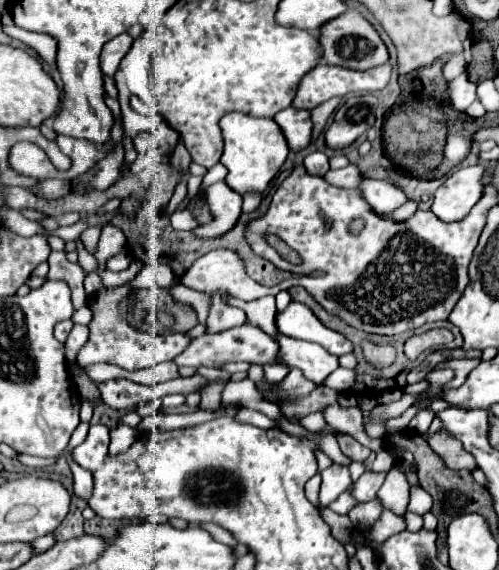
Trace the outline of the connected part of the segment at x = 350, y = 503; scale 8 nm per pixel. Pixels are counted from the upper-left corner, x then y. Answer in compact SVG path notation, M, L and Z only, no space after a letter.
M347 489L347 491L343 491L343 493L339 495L337 503L331 505L331 509L333 509L335 513L339 513L339 515L347 515L355 505L357 505L357 499L351 495L351 489Z

